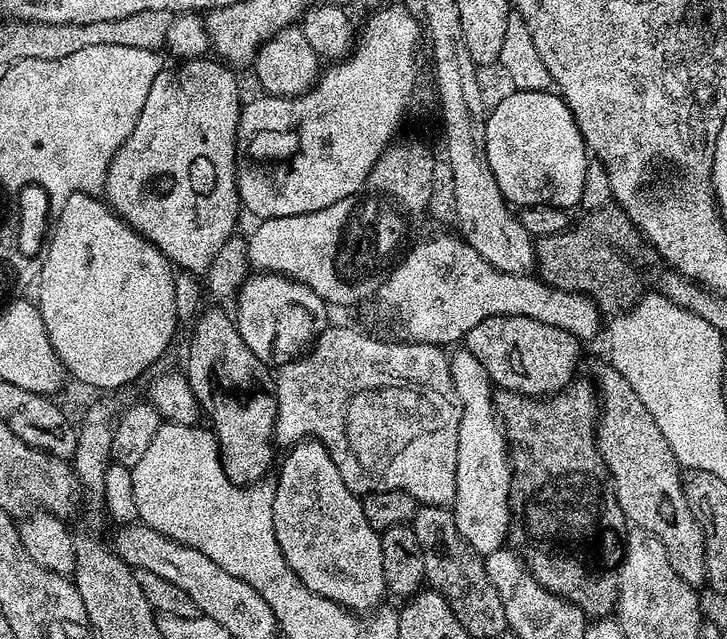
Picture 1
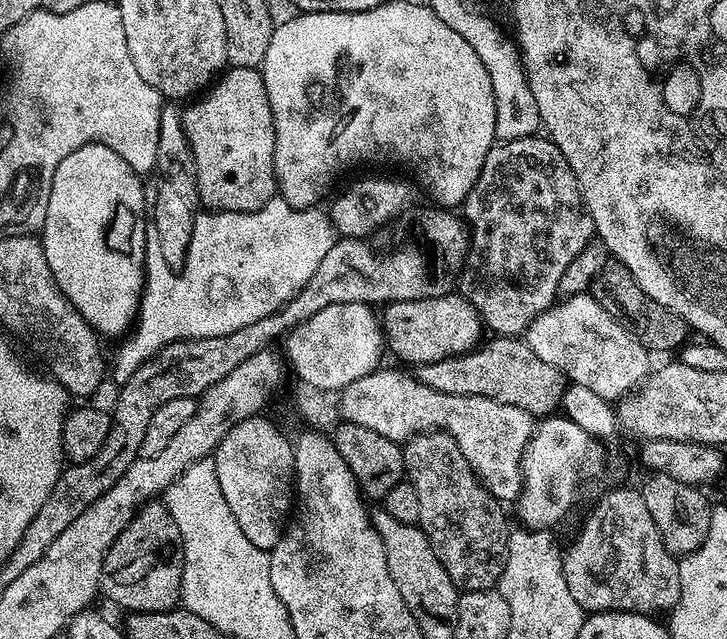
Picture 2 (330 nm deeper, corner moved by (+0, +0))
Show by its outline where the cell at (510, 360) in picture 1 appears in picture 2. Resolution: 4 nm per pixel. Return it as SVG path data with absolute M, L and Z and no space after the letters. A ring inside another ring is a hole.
M451 294L425 300L394 300L382 308L382 327L387 351L419 366L461 356L481 343L482 321L478 310L463 295Z

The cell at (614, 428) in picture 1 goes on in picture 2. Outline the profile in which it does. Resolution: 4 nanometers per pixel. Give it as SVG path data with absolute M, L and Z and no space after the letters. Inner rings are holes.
M511 336L488 339L461 356L419 365L420 383L434 390L442 390L442 394L485 396L503 404L518 406L527 412L541 408L541 413L548 414L561 407L566 380L557 368L542 362L542 358L538 358L538 354L534 354L523 339Z

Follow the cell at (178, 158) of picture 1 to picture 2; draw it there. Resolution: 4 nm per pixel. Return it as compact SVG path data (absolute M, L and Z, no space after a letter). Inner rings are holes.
M229 67L192 103L183 109L182 115L196 159L196 186L200 189L201 205L218 212L253 212L266 206L278 189L274 168L274 118L263 75L254 68Z

